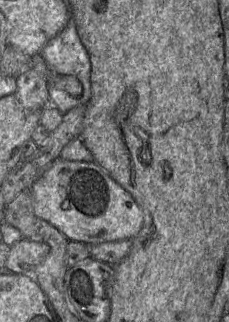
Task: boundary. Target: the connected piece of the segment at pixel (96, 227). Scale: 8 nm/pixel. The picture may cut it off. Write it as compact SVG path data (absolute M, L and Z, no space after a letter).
M58 158L29 191L35 215L57 228L69 241L93 245L131 240L143 226L143 212L134 198L95 161Z

